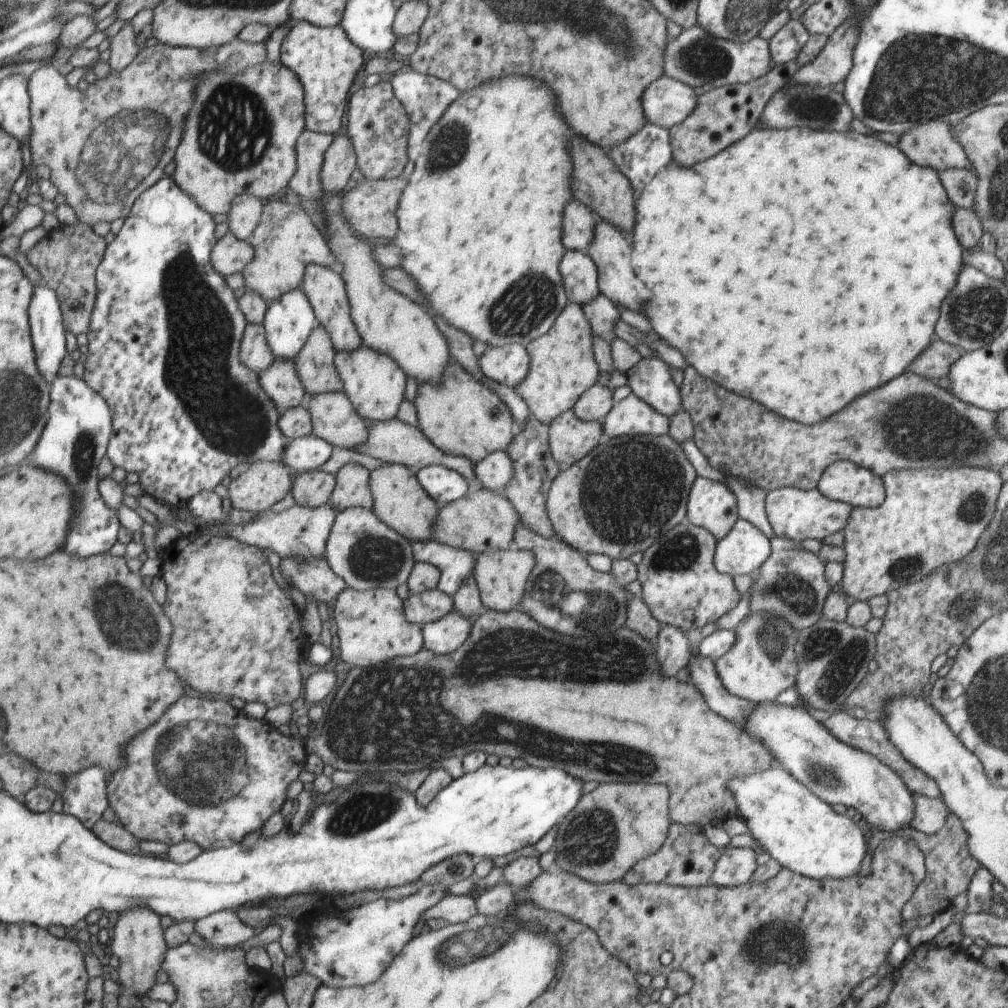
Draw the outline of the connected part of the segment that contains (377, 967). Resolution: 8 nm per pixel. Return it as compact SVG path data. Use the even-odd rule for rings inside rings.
M420 884L415 894L399 900L386 900L382 898L370 901L367 904L345 911L339 916L324 916L318 912L308 926L311 937L307 944L299 943L299 951L303 956L303 970L313 973L325 985L332 987L365 986L376 981L388 964L400 953L405 944L411 940L413 925L419 921L424 910L435 906L445 894L446 887Z

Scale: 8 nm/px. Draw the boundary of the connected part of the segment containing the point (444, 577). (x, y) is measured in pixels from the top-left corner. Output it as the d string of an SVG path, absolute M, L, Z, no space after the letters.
M431 539L412 540L412 557L415 561L432 564L440 570L436 589L450 597L460 587L460 582L472 574L475 554L456 549Z

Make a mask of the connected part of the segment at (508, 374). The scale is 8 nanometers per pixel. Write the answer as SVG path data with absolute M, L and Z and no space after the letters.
M513 343L484 350L478 358L479 370L492 382L514 388L528 374L530 358L524 346Z

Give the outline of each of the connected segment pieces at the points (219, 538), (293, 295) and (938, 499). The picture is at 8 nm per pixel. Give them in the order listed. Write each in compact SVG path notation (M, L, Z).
M194 532L179 536L161 559L160 574L167 584L165 614L174 622L169 667L185 678L185 684L203 694L259 701L269 708L293 704L306 694L305 650L311 648L309 636L303 632L297 602L275 582L273 568L261 547L215 532Z
M302 287L285 293L283 296L269 302L263 323L268 334L268 343L274 355L283 361L295 360L301 349L306 345L313 330L320 325L308 294L305 294Z
M959 466L959 468L923 468L923 470L899 469L885 473L885 500L875 508L853 507L848 524L843 531L844 560L842 577L838 589L850 601L866 602L877 594L917 582L926 574L961 560L972 552L981 534L995 512L996 498L1000 493L1000 474L993 469L978 469Z

